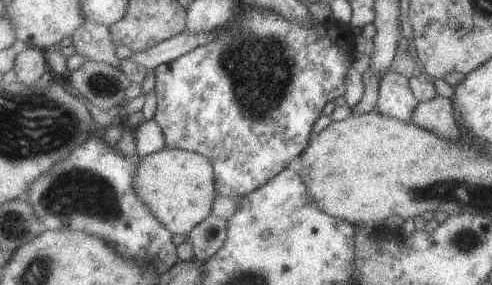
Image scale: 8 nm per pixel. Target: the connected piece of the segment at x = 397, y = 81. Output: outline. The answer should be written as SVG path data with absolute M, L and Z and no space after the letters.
M392 71L383 77L381 98L376 108L381 114L412 123L420 104L411 88L411 80L406 76Z

